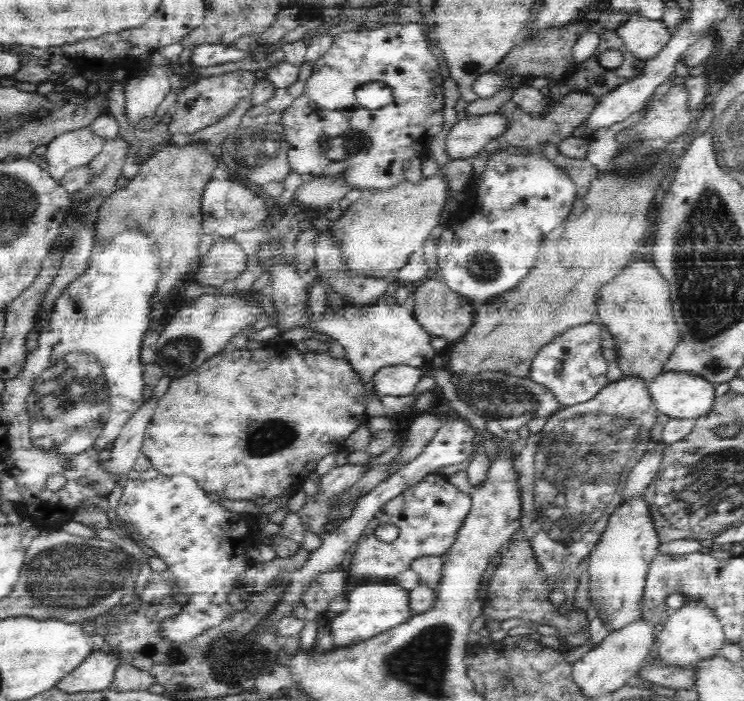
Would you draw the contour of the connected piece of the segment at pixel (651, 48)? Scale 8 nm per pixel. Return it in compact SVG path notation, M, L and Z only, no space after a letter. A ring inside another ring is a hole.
M634 12L634 16L630 20L627 19L624 23L624 28L620 28L620 37L626 41L630 52L643 59L651 59L658 56L670 42L671 36L668 28L664 26L664 22L661 20L650 20L642 15L636 16L636 12Z

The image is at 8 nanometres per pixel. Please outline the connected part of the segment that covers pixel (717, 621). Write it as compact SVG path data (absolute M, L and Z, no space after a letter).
M686 598L686 602L678 610L671 610L668 620L665 620L662 632L657 635L653 654L670 662L671 666L694 666L698 660L720 651L725 640L723 623L715 608L711 608L705 600Z

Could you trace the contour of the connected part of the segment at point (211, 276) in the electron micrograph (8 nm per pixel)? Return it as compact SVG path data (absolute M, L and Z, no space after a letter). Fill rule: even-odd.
M216 239L211 250L201 258L195 278L204 284L220 286L238 278L249 262L246 250L234 239Z

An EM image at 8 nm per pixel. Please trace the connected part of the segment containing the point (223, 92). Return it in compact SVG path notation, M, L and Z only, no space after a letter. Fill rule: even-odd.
M236 70L196 79L180 94L174 112L170 116L168 132L171 135L194 135L196 131L218 123L236 106L239 98L253 92L254 82L257 78L256 71Z

